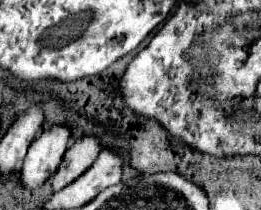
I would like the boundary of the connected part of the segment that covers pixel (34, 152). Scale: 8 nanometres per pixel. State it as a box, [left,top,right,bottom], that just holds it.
[19,126,69,190]

